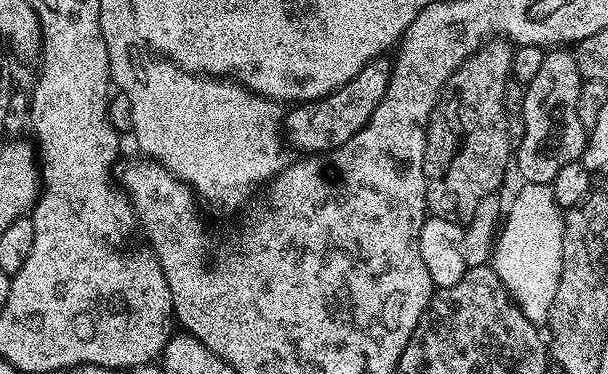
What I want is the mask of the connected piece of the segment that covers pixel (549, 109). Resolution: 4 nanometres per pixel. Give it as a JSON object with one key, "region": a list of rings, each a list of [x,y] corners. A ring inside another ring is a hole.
{"region":[[[569,50],[545,52],[535,78],[524,85],[523,138],[515,144],[515,172],[527,184],[552,185],[555,174],[581,159],[587,129],[579,122],[579,90],[583,77]]]}

